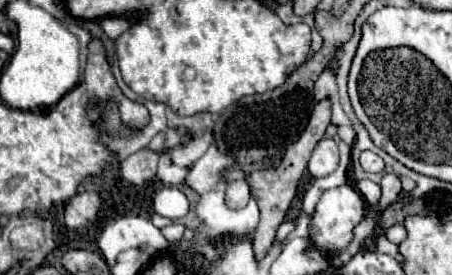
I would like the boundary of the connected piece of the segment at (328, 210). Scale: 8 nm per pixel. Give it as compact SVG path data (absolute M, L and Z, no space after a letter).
M341 185L335 189L329 189L321 195L317 209L313 213L311 219L311 241L313 245L323 251L325 255L337 249L345 249L349 245L349 241L353 239L353 227L365 217L367 213L367 203L363 199L363 195L359 195L359 191L353 185Z

